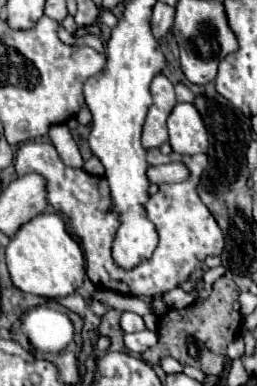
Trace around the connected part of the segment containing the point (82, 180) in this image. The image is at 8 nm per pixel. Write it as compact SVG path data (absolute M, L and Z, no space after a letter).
M26 141L18 153L16 153L16 173L28 175L38 173L46 179L46 191L48 191L48 203L64 213L70 219L72 233L80 239L84 257L86 257L86 271L90 281L98 289L112 289L122 295L134 295L134 297L156 297L170 289L180 287L184 281L190 279L190 275L196 271L198 263L202 263L208 255L220 255L224 249L224 235L216 223L216 219L210 215L206 205L200 201L198 195L198 183L202 179L204 169L208 167L206 155L162 155L158 149L146 151L148 165L162 165L170 161L184 161L192 175L184 183L176 185L162 185L156 195L150 197L146 211L154 225L158 227L160 243L158 251L150 257L150 261L142 263L140 267L132 271L122 271L110 255L110 243L114 239L114 231L118 229L118 217L110 209L110 189L106 187L104 177L88 175L84 169L72 169L62 163L52 143L36 143Z

